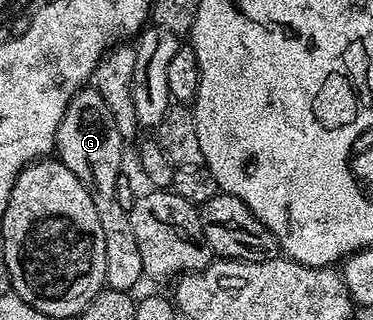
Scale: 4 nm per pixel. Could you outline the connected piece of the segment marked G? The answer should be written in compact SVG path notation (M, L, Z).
M87 87L81 89L71 100L64 113L64 119L58 128L56 142L56 157L62 164L84 183L89 197L92 198L92 207L96 207L96 215L100 215L100 231L104 231L104 275L106 276L105 288L115 289L121 293L130 293L138 285L138 280L143 280L144 263L140 260L140 247L136 243L136 235L132 231L130 214L120 207L116 195L117 177L123 172L122 145L124 138L116 131L116 121L112 119L112 111L108 111L108 103L98 94L97 89Z

